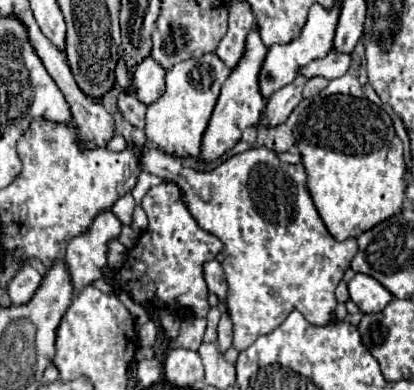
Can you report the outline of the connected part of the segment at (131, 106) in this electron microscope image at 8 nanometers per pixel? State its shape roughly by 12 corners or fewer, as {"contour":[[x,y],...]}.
{"contour":[[133,86],[117,96],[117,108],[135,128],[145,128],[147,106]]}

